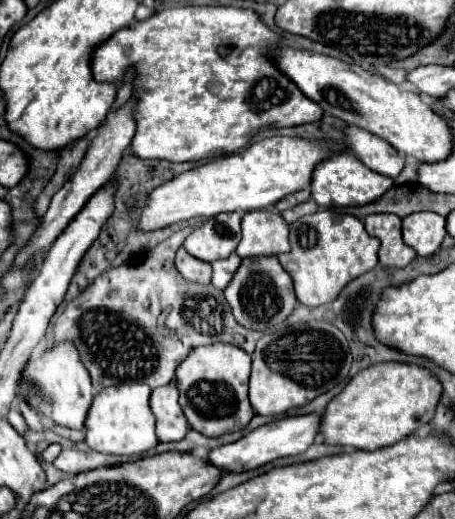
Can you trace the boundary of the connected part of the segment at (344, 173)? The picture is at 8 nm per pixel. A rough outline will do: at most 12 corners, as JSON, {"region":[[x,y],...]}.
{"region":[[356,155],[322,161],[312,199],[322,209],[378,201],[394,181]]}

